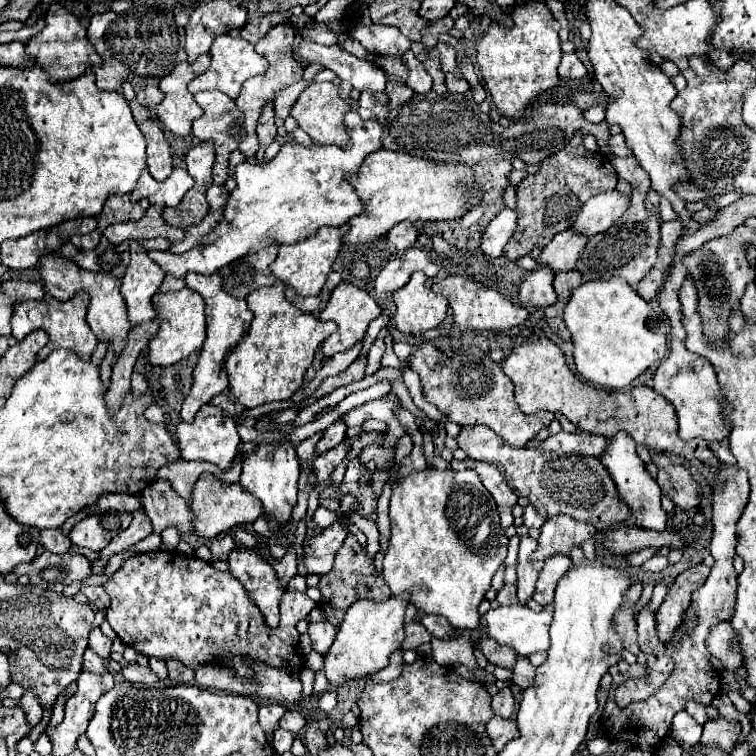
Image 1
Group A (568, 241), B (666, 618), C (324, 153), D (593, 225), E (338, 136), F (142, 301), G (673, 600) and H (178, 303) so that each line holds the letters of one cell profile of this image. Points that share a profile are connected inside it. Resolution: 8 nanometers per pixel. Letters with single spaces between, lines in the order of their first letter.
A
B G
C
D
E
F
H

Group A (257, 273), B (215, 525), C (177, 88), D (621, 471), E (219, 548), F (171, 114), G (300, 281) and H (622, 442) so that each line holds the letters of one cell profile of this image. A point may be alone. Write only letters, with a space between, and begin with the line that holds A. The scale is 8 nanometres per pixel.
A
B
C F
D H
E
G

